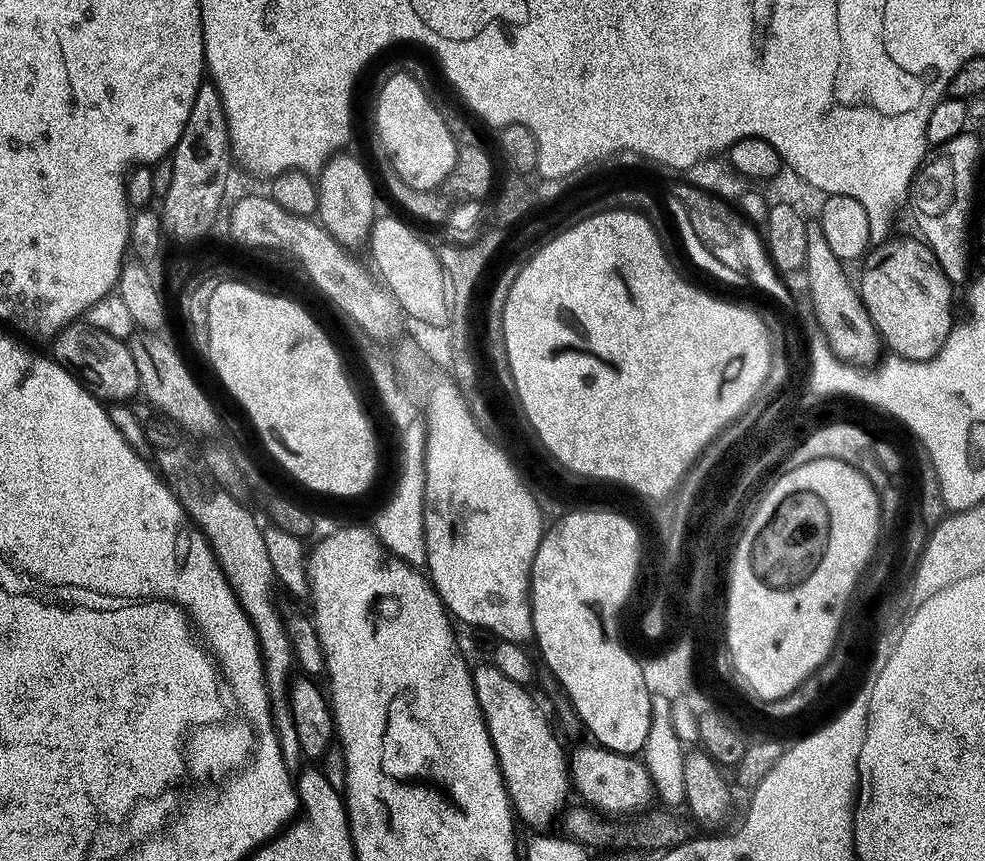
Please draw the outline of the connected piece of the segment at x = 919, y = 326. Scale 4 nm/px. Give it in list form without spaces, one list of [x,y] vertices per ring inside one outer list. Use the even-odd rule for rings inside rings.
[[[889,238],[885,240],[883,244],[873,247],[863,261],[863,264],[865,263],[864,273],[861,274],[860,280],[858,276],[858,291],[862,302],[866,306],[866,310],[870,314],[870,318],[874,322],[876,333],[880,335],[883,347],[887,349],[891,355],[901,356],[904,360],[932,360],[940,353],[942,346],[946,342],[946,338],[952,333],[954,327],[954,319],[952,320],[952,293],[954,293],[954,287],[952,283],[947,280],[947,276],[943,273],[942,266],[939,265],[939,260],[935,257],[931,247],[926,244],[923,239],[915,239],[916,240],[895,240],[895,238]]]

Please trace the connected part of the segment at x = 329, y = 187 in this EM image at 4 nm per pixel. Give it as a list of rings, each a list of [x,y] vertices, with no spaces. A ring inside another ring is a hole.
[[[336,154],[332,160],[325,159],[318,173],[318,189],[318,220],[324,229],[349,250],[356,250],[359,244],[367,245],[378,211],[374,186],[363,162],[350,154]]]

